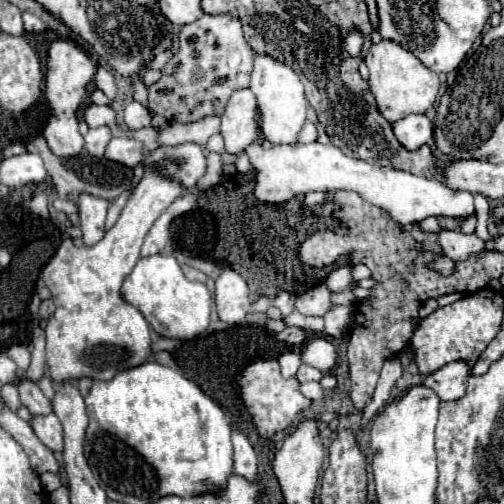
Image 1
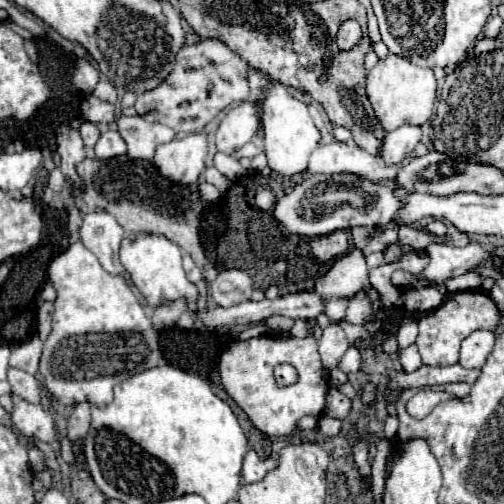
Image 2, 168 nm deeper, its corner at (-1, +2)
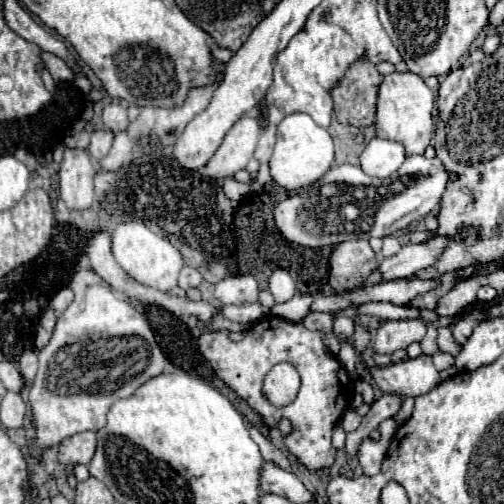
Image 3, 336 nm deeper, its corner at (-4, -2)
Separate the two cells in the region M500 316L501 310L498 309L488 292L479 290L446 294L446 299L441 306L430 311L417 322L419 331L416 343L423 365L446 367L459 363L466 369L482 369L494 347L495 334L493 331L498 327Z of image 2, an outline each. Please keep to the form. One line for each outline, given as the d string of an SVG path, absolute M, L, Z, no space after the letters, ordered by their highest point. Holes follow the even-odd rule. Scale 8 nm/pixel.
M461 291L446 294L441 306L419 319L417 348L425 366L446 367L459 363L461 342L476 330L494 331L498 327L501 310L489 293Z
M476 330L461 342L459 364L466 369L482 369L495 343L493 331Z

